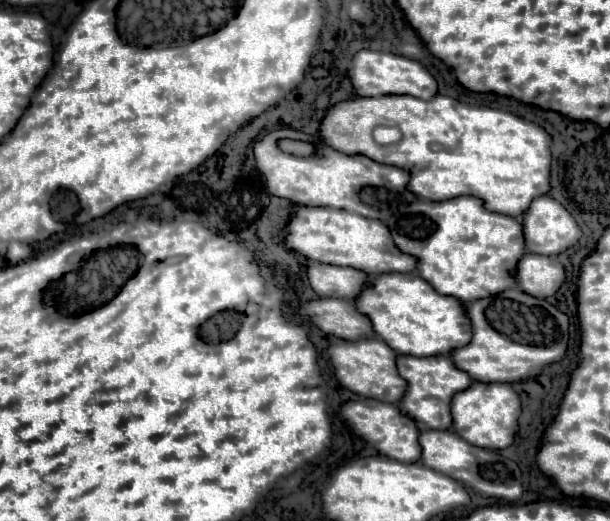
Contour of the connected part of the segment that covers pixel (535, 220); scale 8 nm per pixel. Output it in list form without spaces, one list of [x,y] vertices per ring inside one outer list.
[[[540,196],[524,214],[526,250],[544,256],[558,256],[582,238],[574,216],[554,198]]]

